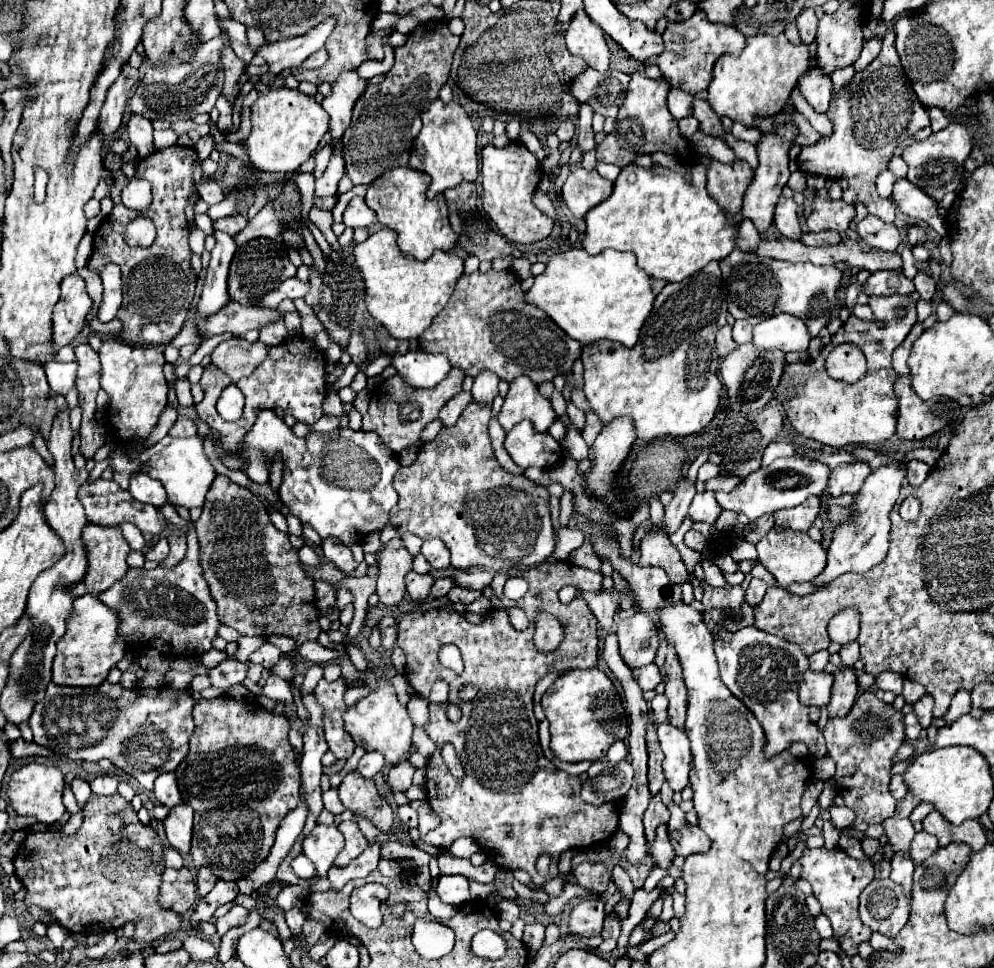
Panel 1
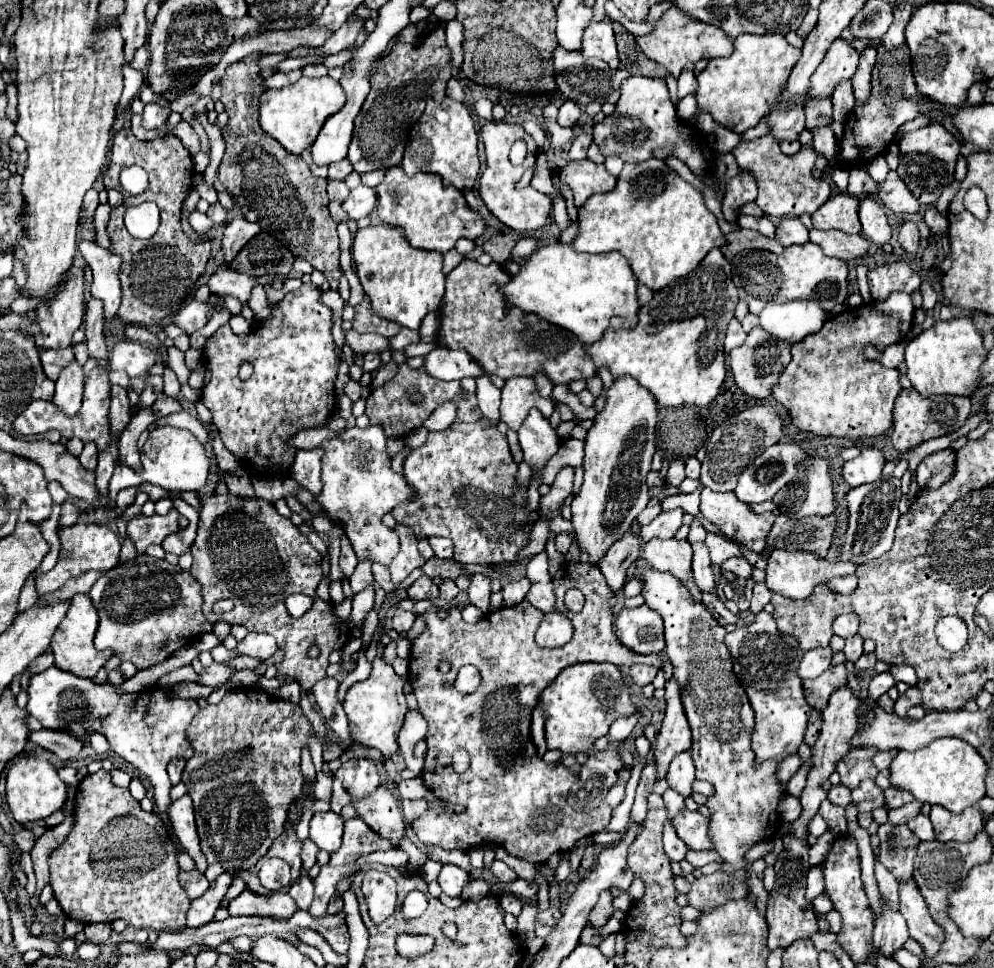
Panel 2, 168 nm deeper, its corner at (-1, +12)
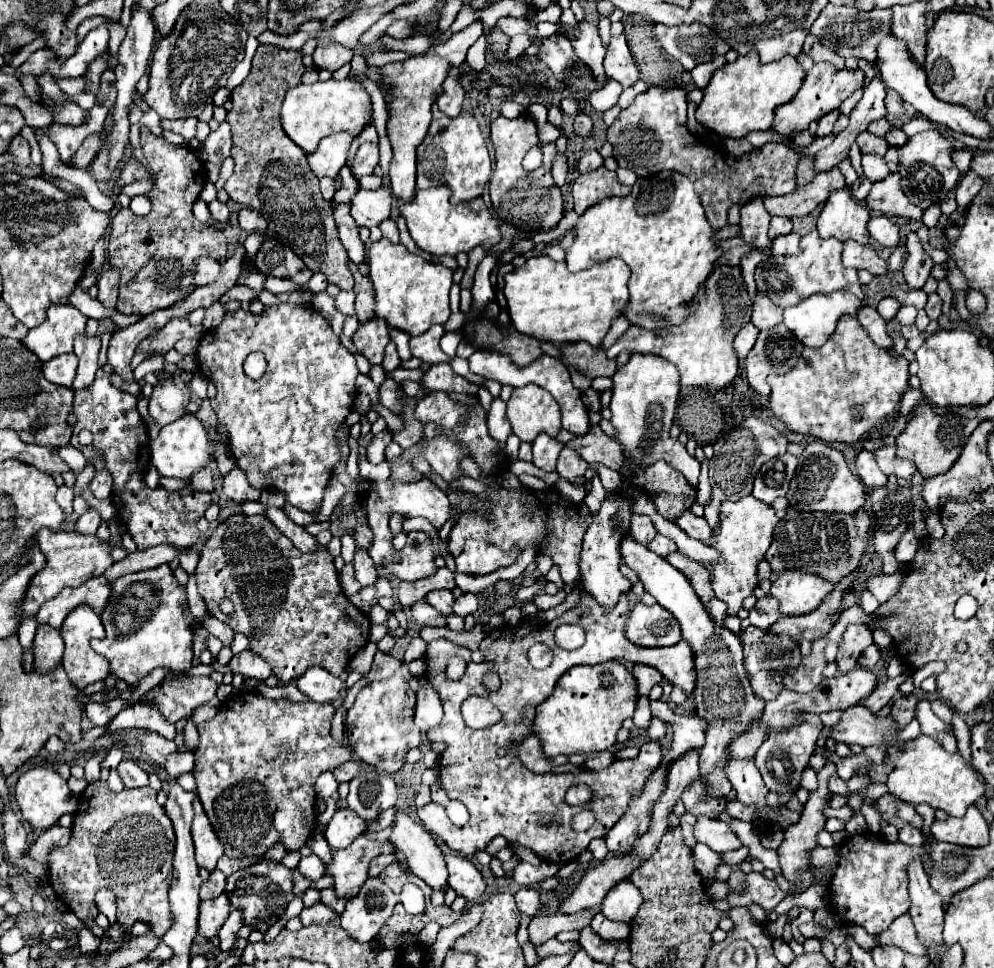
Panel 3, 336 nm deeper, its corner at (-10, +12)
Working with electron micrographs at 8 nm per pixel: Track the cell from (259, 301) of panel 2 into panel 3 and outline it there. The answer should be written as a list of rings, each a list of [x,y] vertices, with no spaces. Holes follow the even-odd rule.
[[[251,271],[247,277],[239,277],[237,283],[251,287],[255,293],[261,293],[261,291],[265,289],[265,277],[259,275],[259,273],[253,273],[253,271]]]

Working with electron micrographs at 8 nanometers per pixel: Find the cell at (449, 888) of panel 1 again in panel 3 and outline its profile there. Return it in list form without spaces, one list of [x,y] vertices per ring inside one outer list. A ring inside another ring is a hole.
[[[445,855],[447,869],[449,869],[449,887],[457,891],[457,895],[467,897],[469,901],[479,901],[485,891],[485,881],[477,867],[461,855]]]

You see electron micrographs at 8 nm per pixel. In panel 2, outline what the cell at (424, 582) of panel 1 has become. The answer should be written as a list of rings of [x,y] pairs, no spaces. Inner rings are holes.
[[[420,577],[412,587],[408,587],[408,597],[412,601],[420,601],[420,599],[436,599],[438,597],[438,587],[434,585],[432,579],[428,577]]]

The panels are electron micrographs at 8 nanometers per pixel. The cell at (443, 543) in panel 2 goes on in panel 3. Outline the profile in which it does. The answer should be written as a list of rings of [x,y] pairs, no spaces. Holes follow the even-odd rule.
[[[501,489],[491,499],[493,499],[493,503],[491,503],[493,513],[487,519],[483,519],[475,513],[467,513],[467,515],[461,515],[457,525],[451,529],[451,535],[447,539],[447,549],[453,557],[457,557],[463,551],[463,543],[469,537],[485,539],[489,543],[503,547],[505,551],[513,543],[519,543],[519,551],[523,551],[525,545],[535,545],[537,551],[543,551],[553,557],[555,565],[559,565],[565,585],[579,581],[581,541],[583,541],[585,529],[591,523],[591,519],[587,519],[583,523],[577,515],[577,507],[553,491]]]

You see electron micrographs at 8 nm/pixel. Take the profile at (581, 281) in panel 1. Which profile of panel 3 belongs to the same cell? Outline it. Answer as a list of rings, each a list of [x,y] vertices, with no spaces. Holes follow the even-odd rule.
[[[547,255],[531,257],[523,267],[505,275],[505,299],[509,317],[519,333],[555,341],[587,341],[599,347],[611,323],[623,313],[629,301],[629,267],[621,259],[597,261],[597,265],[571,273],[565,261],[553,261]]]

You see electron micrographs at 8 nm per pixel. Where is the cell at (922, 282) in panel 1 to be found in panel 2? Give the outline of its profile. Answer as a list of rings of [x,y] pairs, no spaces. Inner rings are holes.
[[[922,283],[922,285],[920,285],[920,293],[922,293],[922,297],[924,297],[922,309],[924,309],[924,311],[934,309],[934,307],[936,307],[936,303],[938,303],[938,295],[936,295],[936,291],[934,291],[928,283]]]

